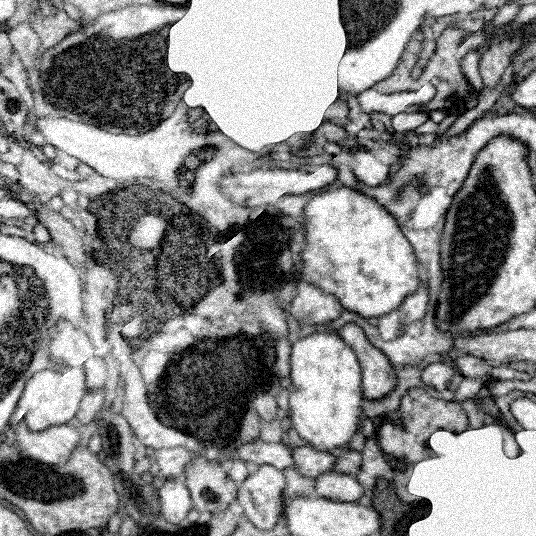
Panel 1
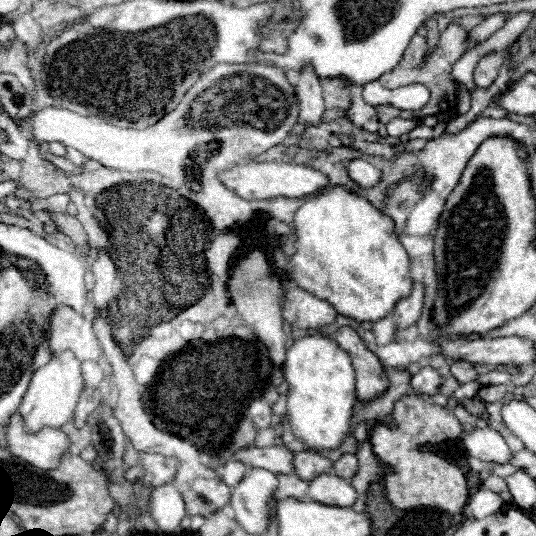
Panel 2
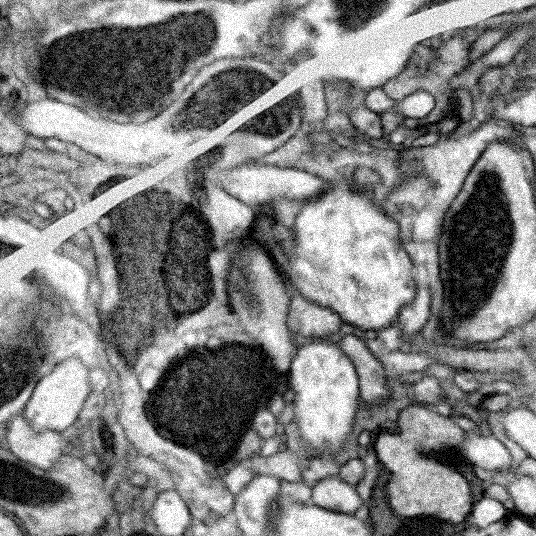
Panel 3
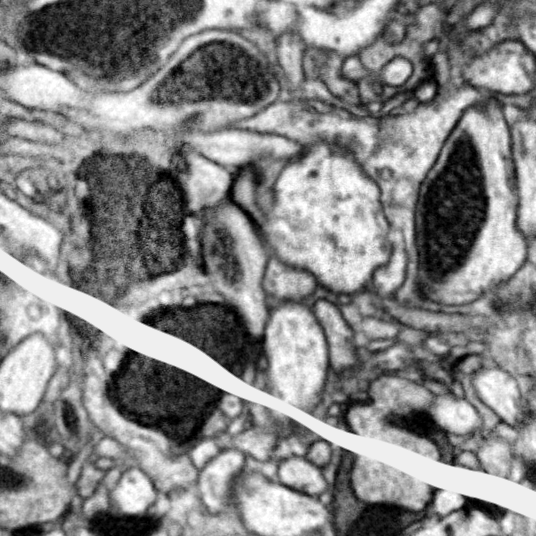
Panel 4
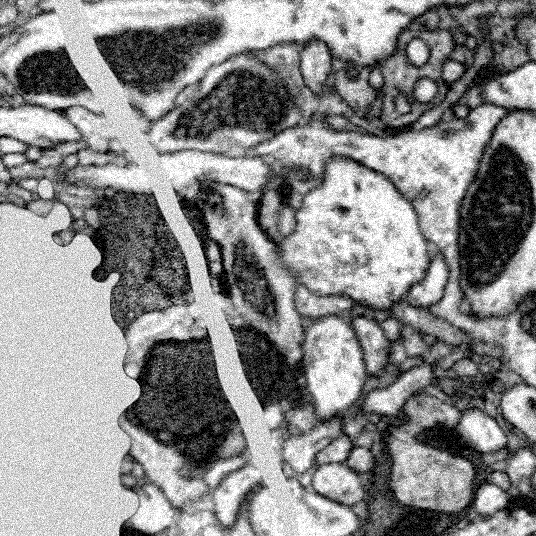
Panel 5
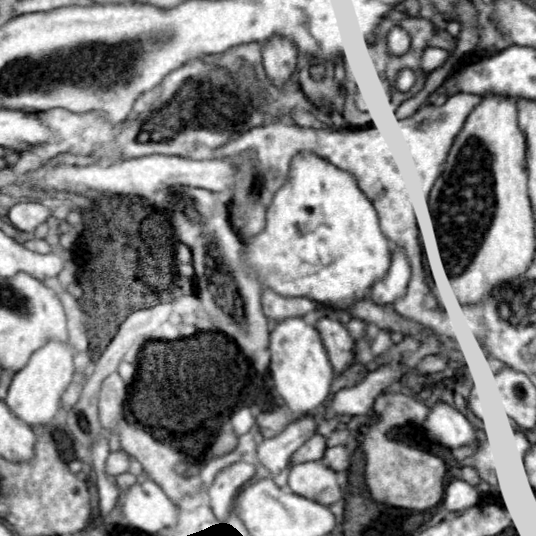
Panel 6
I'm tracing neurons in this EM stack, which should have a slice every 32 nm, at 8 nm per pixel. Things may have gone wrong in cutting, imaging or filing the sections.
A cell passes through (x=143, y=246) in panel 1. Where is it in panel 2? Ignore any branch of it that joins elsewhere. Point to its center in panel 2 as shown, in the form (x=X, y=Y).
(x=158, y=224)

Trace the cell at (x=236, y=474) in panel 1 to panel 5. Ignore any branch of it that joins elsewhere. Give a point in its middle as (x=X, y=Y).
(x=226, y=466)

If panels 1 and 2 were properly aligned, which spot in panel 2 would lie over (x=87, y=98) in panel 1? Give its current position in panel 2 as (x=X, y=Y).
(x=93, y=92)

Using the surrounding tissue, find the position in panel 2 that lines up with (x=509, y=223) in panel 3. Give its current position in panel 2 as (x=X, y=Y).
(x=505, y=215)

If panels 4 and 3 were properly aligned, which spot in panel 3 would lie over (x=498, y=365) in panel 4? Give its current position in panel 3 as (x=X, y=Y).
(x=523, y=404)

